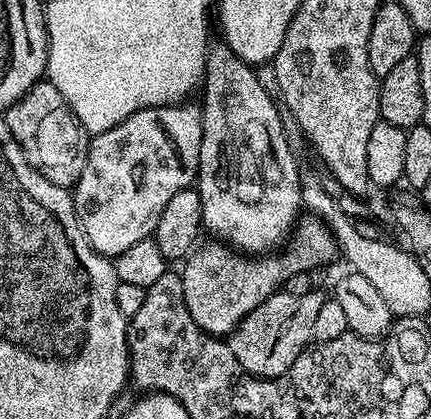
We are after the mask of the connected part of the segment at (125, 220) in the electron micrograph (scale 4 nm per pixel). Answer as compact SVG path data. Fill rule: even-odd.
M175 104L141 110L108 128L108 132L91 137L86 167L74 183L72 193L86 239L92 248L96 248L96 252L113 260L120 252L132 248L132 244L140 244L145 238L151 237L156 224L160 224L160 212L164 212L168 200L195 181L200 160L202 111L197 105L190 105Z

